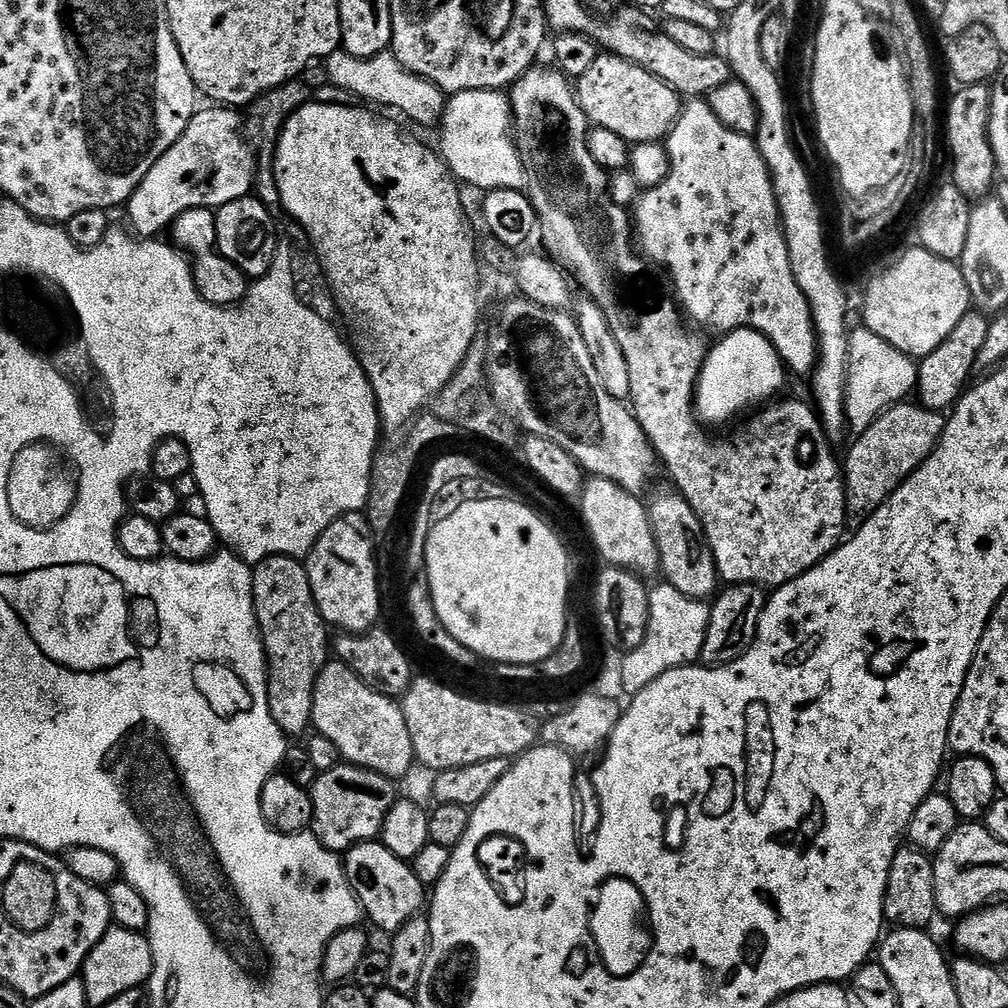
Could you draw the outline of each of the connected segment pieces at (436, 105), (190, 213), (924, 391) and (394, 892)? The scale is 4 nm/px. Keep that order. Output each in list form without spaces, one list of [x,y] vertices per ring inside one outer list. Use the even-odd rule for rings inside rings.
[[[341,48],[328,56],[324,67],[328,74],[327,81],[333,87],[353,92],[361,101],[370,104],[395,106],[406,112],[406,116],[415,125],[418,123],[422,126],[432,125],[433,127],[439,123],[445,110],[446,94],[428,80],[406,71],[391,51],[371,56],[370,59],[358,59]]]
[[[211,208],[186,210],[176,217],[170,229],[171,243],[187,254],[192,261],[192,273],[196,279],[196,288],[206,302],[223,308],[235,306],[247,297],[250,287],[249,277],[245,276],[234,262],[224,259],[216,250],[216,214]]]
[[[969,310],[962,318],[962,322],[954,326],[952,333],[942,342],[942,346],[938,346],[931,354],[919,361],[915,386],[919,403],[935,412],[944,412],[951,409],[964,395],[973,379],[972,372],[977,371],[978,354],[986,342],[989,323],[989,317],[985,313]]]
[[[376,840],[349,848],[343,861],[344,872],[360,901],[363,915],[367,919],[369,916],[382,931],[395,934],[402,926],[406,926],[406,922],[421,915],[423,908],[420,907],[426,904],[426,886],[418,882],[409,861],[398,858],[398,854],[390,854],[390,850]]]

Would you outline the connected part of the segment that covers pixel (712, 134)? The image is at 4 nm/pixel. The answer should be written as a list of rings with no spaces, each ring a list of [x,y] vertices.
[[[692,98],[681,107],[680,117],[674,122],[674,126],[668,131],[666,147],[670,158],[670,168],[666,178],[657,188],[650,188],[639,193],[635,201],[636,216],[634,212],[634,240],[639,251],[649,261],[661,264],[668,271],[672,284],[676,287],[674,293],[683,315],[693,320],[691,323],[697,329],[709,328],[715,334],[733,332],[739,328],[753,328],[758,330],[778,350],[778,354],[784,360],[784,367],[789,373],[797,372],[798,375],[807,377],[816,367],[818,359],[818,345],[816,342],[816,327],[812,321],[812,311],[808,306],[807,298],[802,294],[798,282],[792,273],[792,263],[788,254],[788,247],[784,241],[784,230],[780,223],[780,208],[776,205],[776,191],[772,185],[772,176],[768,173],[768,163],[762,158],[762,154],[756,149],[755,139],[751,136],[743,136],[718,122],[718,114],[710,110],[707,99]]]

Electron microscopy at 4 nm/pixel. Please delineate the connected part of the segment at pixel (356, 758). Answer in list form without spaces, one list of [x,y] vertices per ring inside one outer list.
[[[329,662],[318,674],[311,727],[319,735],[330,738],[347,763],[389,776],[393,782],[400,782],[412,764],[417,763],[403,707],[393,697],[378,694],[378,690],[366,686],[345,664]]]

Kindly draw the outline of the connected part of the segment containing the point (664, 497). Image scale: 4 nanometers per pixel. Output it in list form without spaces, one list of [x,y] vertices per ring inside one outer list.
[[[675,490],[660,492],[651,501],[647,501],[648,524],[654,534],[654,542],[658,546],[658,558],[660,566],[658,569],[663,583],[674,586],[686,598],[707,601],[717,595],[722,581],[716,573],[716,563],[712,557],[712,551],[704,538],[700,527],[698,514],[686,502],[686,498]]]

